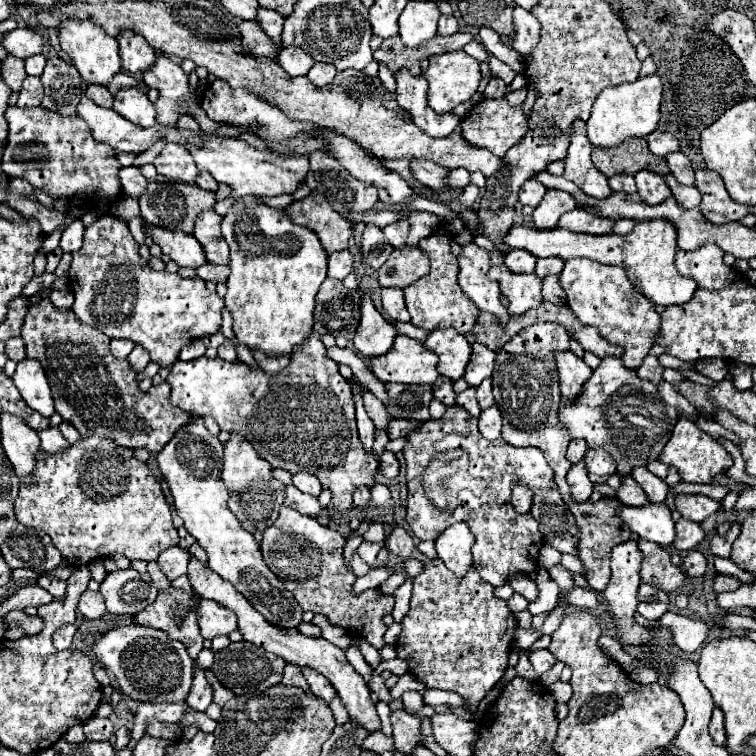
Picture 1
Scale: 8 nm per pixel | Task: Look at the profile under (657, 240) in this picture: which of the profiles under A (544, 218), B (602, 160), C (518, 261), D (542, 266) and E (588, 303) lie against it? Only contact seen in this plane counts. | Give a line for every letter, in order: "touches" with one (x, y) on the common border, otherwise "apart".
A: touches (544, 229)
B: apart
C: touches (526, 250)
D: touches (552, 256)
E: touches (624, 274)

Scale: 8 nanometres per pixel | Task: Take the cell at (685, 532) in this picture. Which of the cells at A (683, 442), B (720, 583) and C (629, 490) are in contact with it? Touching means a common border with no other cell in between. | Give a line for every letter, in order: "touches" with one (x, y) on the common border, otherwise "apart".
A: apart
B: apart
C: apart

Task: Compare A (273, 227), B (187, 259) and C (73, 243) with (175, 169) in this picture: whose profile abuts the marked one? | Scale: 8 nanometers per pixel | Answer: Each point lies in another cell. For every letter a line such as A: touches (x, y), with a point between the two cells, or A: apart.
A: apart
B: apart
C: apart

